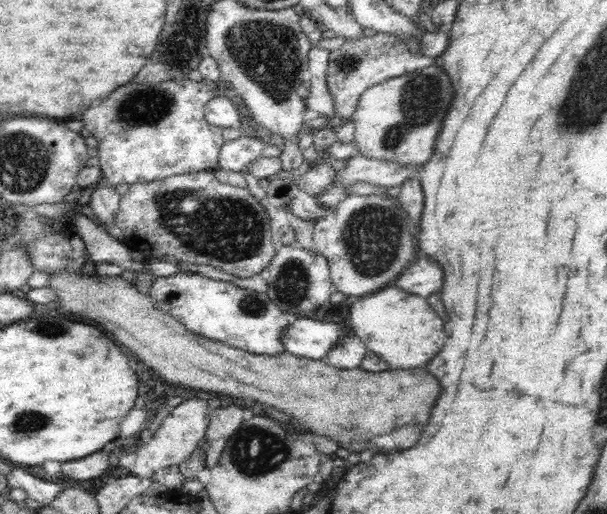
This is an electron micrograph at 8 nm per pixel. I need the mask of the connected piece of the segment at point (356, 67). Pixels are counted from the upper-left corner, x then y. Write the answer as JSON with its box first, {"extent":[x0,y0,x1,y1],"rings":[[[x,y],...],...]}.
{"extent":[326,32,437,123],"rings":[[[384,32],[366,33],[347,39],[343,45],[330,52],[328,59],[326,79],[329,92],[334,100],[335,114],[331,116],[334,123],[350,121],[358,105],[359,97],[371,86],[437,64],[436,59],[429,58],[425,54],[419,52],[411,54],[405,38],[401,35]]]}

